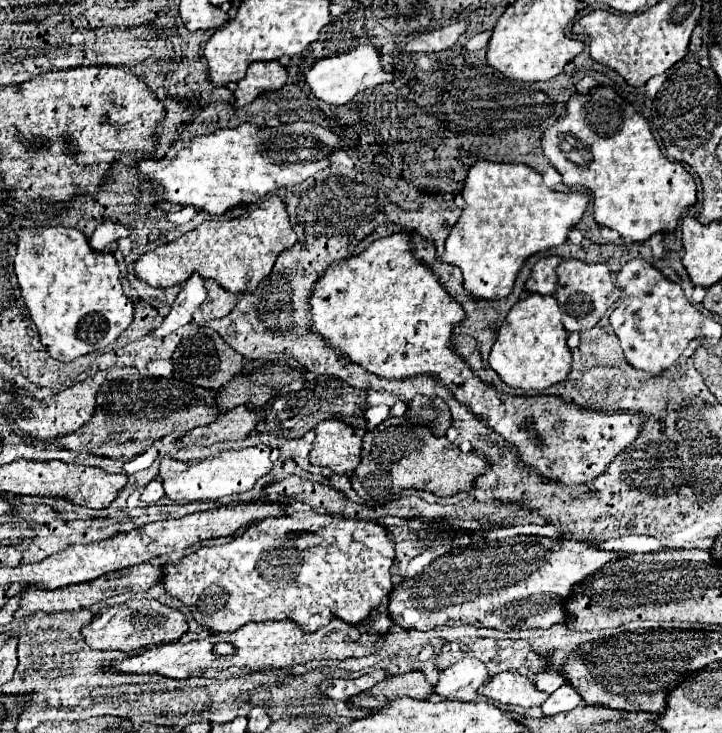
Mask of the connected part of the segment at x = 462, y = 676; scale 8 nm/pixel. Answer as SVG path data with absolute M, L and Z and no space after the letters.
M462 659L444 669L434 685L434 693L448 701L474 701L476 689L490 679L486 667L478 659Z

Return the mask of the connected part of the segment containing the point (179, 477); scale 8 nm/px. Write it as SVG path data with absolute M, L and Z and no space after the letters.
M258 445L242 451L224 451L220 453L220 457L206 461L182 463L164 457L160 465L160 477L164 483L166 497L170 501L218 501L226 495L250 491L260 477L270 473L270 469L270 449L266 445Z

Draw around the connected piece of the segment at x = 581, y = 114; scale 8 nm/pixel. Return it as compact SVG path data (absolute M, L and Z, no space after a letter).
M598 87L590 95L574 95L566 105L566 115L544 133L542 149L560 171L566 187L592 195L596 223L618 231L624 239L642 243L656 233L672 233L684 211L696 203L694 177L682 163L670 161L660 153L648 121L630 103L620 99L612 87Z

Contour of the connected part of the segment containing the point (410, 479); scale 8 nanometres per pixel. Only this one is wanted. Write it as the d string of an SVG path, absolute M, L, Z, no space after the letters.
M390 417L382 421L374 431L368 431L362 437L362 455L360 455L360 465L352 473L350 483L352 489L358 493L364 505L376 507L390 499L392 495L398 495L404 489L420 489L420 491L430 491L438 497L452 497L460 491L470 491L472 481L486 471L486 461L478 457L478 453L462 453L458 445L450 443L446 437L436 437L428 427L422 425L410 425L404 417Z

